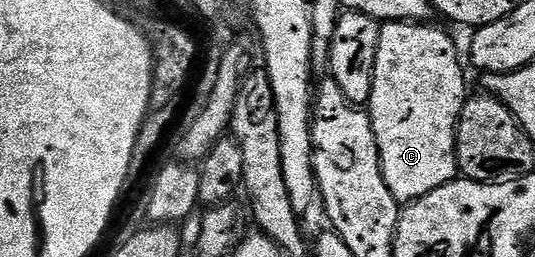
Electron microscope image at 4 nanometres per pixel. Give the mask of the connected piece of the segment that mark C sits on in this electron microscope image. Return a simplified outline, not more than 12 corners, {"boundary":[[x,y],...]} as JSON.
{"boundary":[[381,24],[367,111],[387,190],[458,175],[467,99],[441,28]]}

